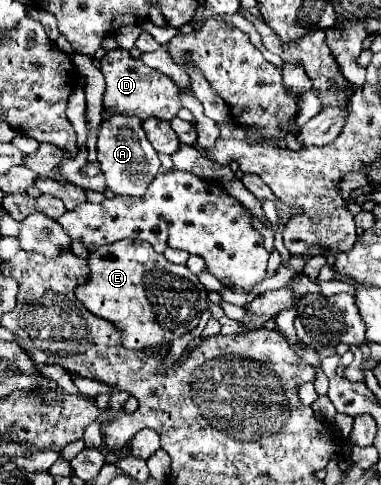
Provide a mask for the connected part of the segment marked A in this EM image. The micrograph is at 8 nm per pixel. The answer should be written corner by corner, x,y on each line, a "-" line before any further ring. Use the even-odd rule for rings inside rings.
112,112
98,128
98,162
106,176
108,190
120,196
142,196
160,170
160,160
152,144
146,140
142,122
136,116

